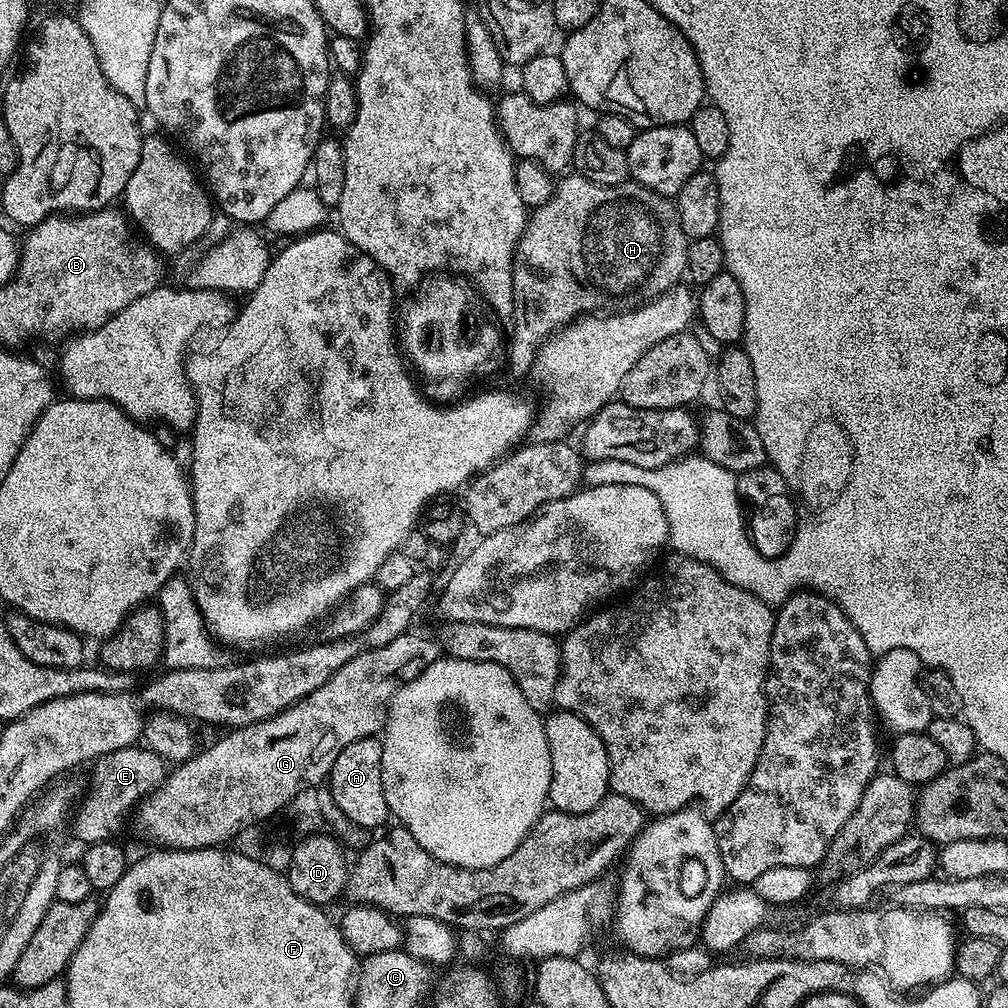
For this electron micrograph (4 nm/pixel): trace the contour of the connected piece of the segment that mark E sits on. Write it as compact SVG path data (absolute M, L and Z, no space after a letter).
M143 746L114 750L95 761L91 768L92 789L84 801L79 801L78 811L74 816L74 832L76 828L84 842L119 837L119 832L123 830L127 820L129 823L136 805L141 800L146 800L166 775L166 761Z

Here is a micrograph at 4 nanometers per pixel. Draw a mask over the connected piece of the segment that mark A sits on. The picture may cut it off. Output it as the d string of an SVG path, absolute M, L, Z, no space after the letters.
M367 736L350 742L350 746L346 746L332 764L330 787L338 810L342 810L342 814L360 828L375 830L390 820L386 794L382 790L381 741L376 736Z

